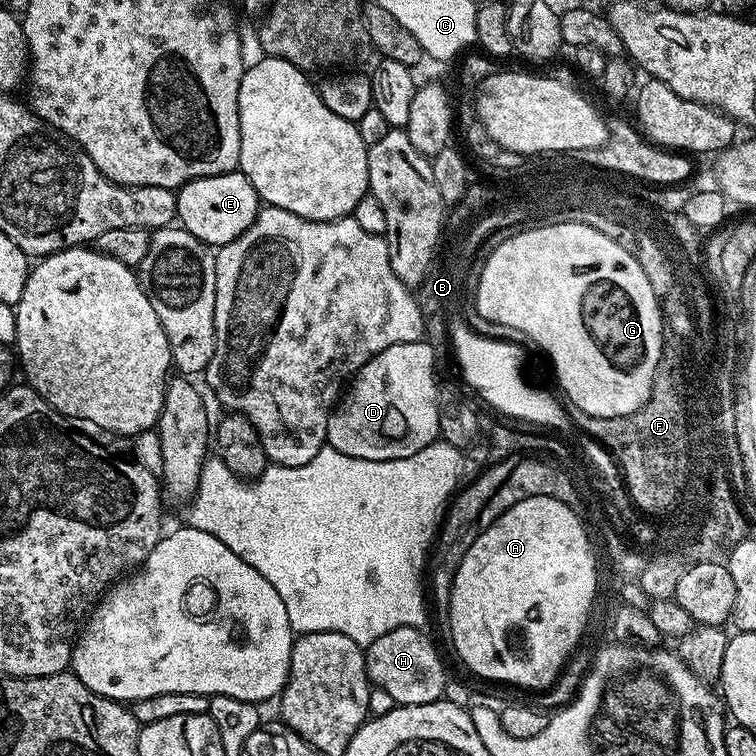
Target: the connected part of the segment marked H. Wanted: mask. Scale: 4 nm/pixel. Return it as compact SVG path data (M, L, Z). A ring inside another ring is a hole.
M399 628L367 645L364 661L369 681L386 690L397 705L429 704L441 699L450 681L450 676L444 673L444 660L428 634L419 628Z

